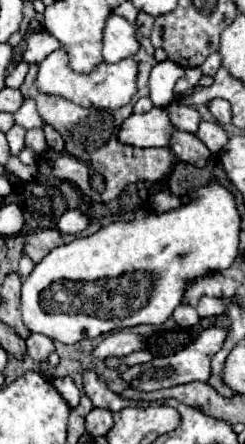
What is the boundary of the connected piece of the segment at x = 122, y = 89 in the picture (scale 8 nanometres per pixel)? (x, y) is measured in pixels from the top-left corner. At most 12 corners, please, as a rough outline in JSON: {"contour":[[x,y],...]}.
{"contour":[[66,51],[40,63],[36,87],[82,107],[120,109],[136,95],[138,63],[70,71]]}

